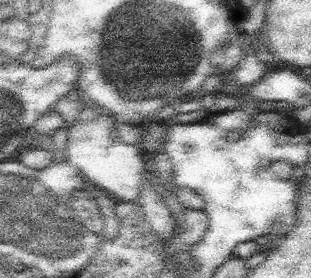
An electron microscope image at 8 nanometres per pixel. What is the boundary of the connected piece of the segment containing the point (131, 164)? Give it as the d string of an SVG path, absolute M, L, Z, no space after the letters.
M99 110L99 117L91 121L78 120L75 124L68 127L68 141L67 148L67 161L71 162L79 171L89 180L95 182L97 186L101 186L103 190L107 190L109 194L122 200L122 202L137 202L140 203L140 194L143 184L143 167L145 167L146 159L144 156L144 146L139 144L125 144L120 139L117 130L118 119L104 110Z

